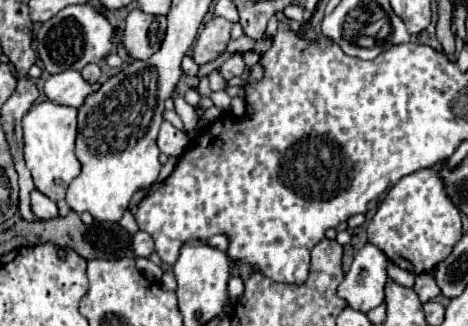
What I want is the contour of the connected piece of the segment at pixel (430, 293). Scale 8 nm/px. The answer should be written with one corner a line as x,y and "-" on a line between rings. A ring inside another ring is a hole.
421,273
416,276
416,282
413,290
419,296
419,299
425,303
425,301
431,301
439,295
439,289
437,289
437,283
433,281
433,277
429,273

